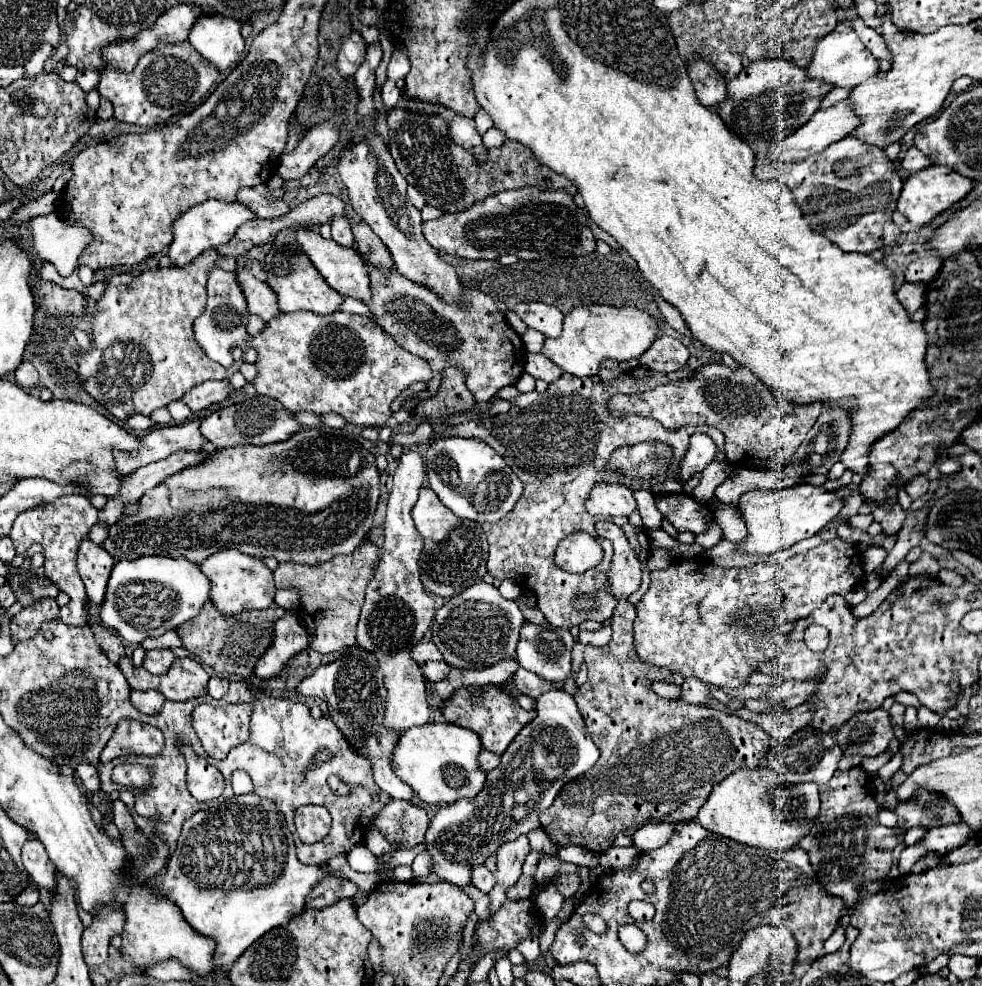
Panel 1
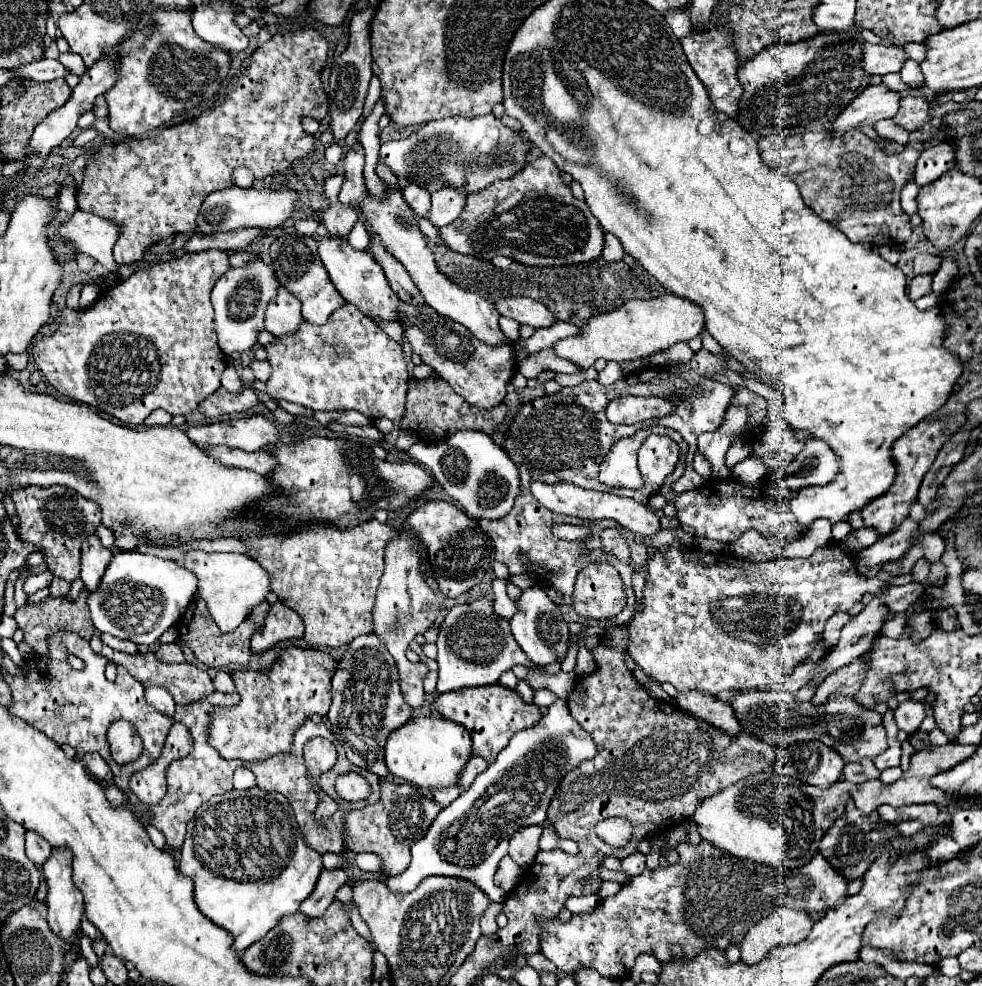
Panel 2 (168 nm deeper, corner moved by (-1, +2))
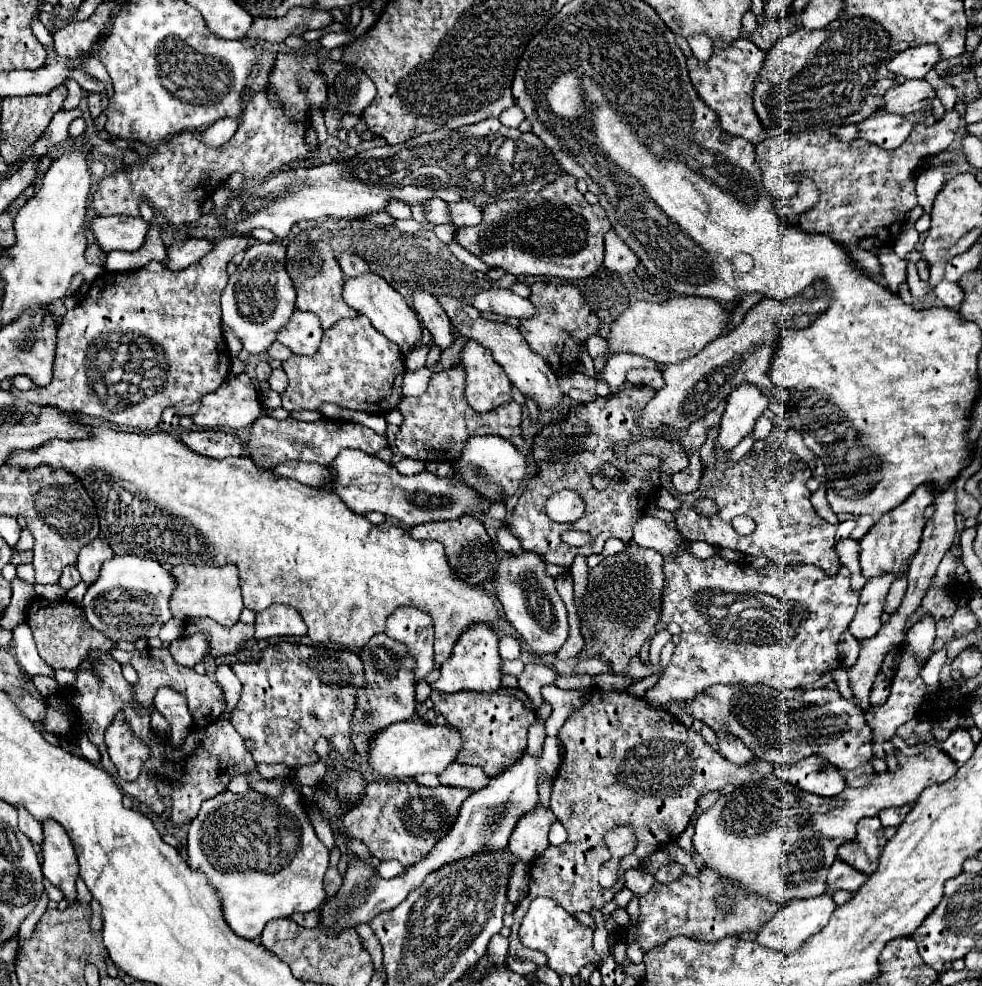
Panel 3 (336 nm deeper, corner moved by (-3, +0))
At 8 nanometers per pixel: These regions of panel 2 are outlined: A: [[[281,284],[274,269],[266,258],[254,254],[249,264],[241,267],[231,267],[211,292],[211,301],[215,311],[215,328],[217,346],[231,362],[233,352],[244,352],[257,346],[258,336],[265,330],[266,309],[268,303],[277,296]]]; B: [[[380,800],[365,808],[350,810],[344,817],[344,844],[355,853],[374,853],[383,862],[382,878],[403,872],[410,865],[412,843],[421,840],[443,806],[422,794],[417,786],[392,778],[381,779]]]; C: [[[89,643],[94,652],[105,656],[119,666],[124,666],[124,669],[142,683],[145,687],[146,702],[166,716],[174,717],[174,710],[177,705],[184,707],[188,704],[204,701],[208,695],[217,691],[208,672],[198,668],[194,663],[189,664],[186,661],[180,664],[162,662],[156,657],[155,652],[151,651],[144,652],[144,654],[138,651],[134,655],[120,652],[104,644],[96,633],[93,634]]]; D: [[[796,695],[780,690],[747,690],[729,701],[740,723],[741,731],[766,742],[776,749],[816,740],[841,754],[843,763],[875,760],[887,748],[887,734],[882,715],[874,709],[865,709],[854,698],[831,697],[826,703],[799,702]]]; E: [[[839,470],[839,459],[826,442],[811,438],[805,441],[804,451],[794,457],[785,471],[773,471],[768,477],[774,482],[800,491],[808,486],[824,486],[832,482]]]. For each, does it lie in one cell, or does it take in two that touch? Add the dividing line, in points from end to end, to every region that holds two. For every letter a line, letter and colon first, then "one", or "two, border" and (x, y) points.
A: one
B: one
C: two, border (145, 687), (163, 687), (177, 704)
D: one
E: one

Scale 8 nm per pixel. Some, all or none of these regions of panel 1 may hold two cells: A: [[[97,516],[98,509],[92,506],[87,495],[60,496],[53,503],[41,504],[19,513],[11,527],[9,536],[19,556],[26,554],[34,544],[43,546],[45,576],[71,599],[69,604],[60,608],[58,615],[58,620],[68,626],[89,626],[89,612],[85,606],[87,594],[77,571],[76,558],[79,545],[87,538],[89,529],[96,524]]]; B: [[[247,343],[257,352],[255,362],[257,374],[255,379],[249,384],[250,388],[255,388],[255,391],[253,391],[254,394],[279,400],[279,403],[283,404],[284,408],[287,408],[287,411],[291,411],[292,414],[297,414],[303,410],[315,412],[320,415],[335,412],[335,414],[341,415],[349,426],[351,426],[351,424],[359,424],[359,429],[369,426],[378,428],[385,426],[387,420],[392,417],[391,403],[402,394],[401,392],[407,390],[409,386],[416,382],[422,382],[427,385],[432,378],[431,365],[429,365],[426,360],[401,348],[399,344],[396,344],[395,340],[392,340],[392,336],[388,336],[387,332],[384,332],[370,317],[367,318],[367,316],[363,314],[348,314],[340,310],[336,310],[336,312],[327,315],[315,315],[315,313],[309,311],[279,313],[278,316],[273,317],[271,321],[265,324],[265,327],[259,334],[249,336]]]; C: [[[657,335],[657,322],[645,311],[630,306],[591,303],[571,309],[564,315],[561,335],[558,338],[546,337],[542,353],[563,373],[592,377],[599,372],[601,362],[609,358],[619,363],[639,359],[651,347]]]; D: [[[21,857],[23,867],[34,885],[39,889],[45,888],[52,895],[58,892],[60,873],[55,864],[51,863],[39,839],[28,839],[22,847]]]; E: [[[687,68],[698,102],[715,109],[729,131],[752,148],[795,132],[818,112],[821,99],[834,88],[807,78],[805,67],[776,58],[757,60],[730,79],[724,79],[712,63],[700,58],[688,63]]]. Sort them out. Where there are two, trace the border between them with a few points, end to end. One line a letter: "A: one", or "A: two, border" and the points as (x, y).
A: one
B: one
C: one
D: one
E: two, border (726, 79), (725, 97), (713, 108)

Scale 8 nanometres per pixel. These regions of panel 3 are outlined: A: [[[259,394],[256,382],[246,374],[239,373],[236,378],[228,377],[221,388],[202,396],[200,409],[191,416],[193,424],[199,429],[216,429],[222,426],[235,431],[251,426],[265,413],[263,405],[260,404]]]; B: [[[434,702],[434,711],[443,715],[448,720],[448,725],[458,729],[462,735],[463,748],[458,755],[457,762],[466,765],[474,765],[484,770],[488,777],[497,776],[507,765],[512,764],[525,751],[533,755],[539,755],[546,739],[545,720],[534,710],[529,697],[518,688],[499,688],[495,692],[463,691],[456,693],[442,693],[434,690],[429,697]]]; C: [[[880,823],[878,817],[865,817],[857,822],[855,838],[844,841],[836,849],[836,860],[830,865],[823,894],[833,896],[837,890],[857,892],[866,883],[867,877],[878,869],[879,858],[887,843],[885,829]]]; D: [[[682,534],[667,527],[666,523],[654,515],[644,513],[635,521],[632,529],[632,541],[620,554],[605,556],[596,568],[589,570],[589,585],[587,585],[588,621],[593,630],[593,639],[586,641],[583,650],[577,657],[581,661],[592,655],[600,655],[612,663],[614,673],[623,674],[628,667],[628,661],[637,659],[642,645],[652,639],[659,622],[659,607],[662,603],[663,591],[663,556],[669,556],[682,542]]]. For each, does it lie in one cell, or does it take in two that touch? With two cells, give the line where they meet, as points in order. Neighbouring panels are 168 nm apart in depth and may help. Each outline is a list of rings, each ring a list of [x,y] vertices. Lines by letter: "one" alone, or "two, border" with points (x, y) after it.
A: one
B: two, border (537, 715), (527, 729), (525, 750)
C: two, border (836, 859), (839, 858), (845, 861), (861, 871), (866, 877)
D: two, border (632, 541), (641, 547), (653, 548), (662, 556)

